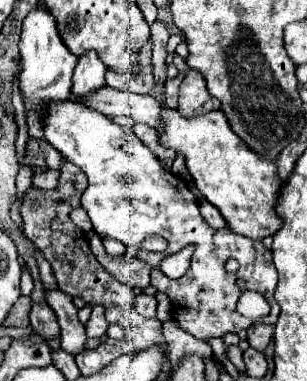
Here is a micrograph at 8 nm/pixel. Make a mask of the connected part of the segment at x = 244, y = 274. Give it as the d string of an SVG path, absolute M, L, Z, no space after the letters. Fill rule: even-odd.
M54 100L54 104L50 104L44 110L42 124L44 124L44 138L64 158L68 158L72 164L76 164L88 176L88 188L82 194L82 208L88 212L94 230L102 238L114 238L114 240L124 242L126 246L140 246L142 240L146 238L146 234L158 234L158 236L164 236L168 240L168 248L164 252L140 250L138 254L140 254L140 260L146 262L152 268L152 274L150 274L152 276L152 286L158 288L160 292L164 292L172 300L174 308L178 312L182 312L182 314L178 314L178 316L182 316L182 320L178 320L178 324L186 332L190 332L192 336L196 336L200 340L208 340L212 336L224 336L226 332L246 330L252 320L244 318L236 310L236 302L238 302L238 298L240 298L240 294L244 290L262 292L270 300L272 310L270 310L268 316L260 318L260 322L266 322L266 324L274 324L276 322L278 312L280 312L278 304L274 302L274 288L276 288L276 282L278 282L278 274L276 274L276 268L272 264L270 250L260 240L254 242L250 238L234 234L232 230L210 228L208 222L202 218L198 202L196 202L194 194L188 190L188 186L176 174L168 172L160 164L160 160L134 136L132 130L122 128L116 122L112 122L108 116L104 116L104 114L100 114L100 112L80 104L80 102L72 102L72 100L62 100L62 102ZM188 244L196 246L188 272L182 278L178 278L178 280L168 278L160 270L162 260L172 256L172 254L176 254L176 252L180 252ZM230 258L234 258L240 264L240 268L236 272L228 272L226 270L226 262Z

